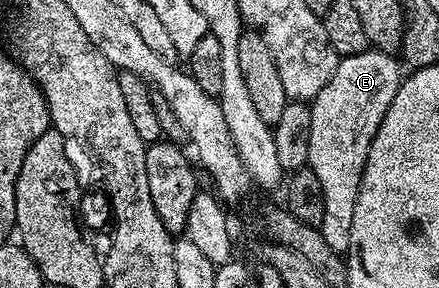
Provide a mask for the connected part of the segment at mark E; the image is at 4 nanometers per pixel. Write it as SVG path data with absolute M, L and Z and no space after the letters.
M367 50L355 56L343 56L335 67L323 89L312 99L310 113L310 137L308 138L308 166L320 178L320 190L324 190L324 218L320 229L324 242L331 247L334 254L349 253L350 231L352 230L352 214L356 210L356 198L362 185L362 171L368 158L368 150L372 146L372 138L388 110L392 106L392 98L396 98L398 85L402 83L403 73L398 73L400 64L389 52Z

